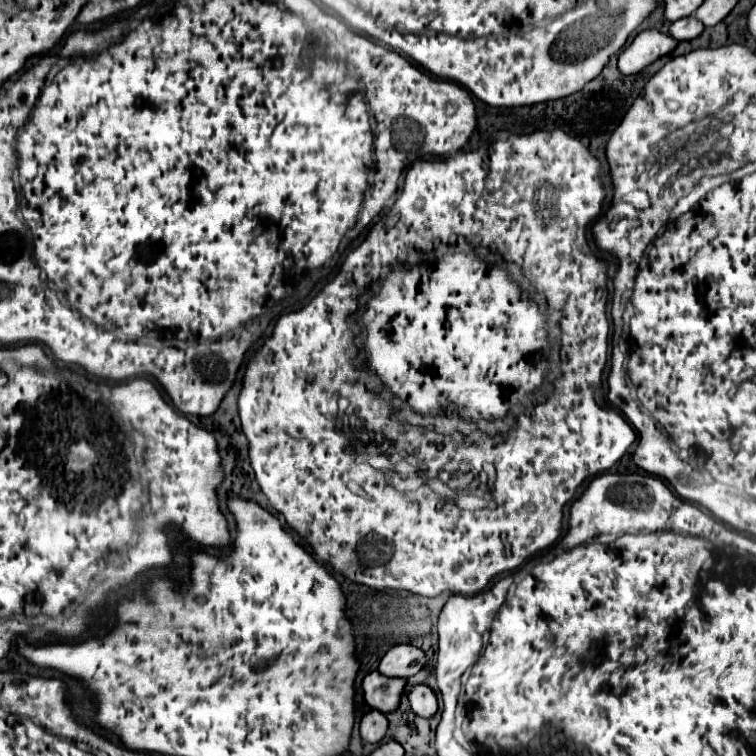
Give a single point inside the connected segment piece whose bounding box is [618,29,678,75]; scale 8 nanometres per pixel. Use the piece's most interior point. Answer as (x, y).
(649, 45)

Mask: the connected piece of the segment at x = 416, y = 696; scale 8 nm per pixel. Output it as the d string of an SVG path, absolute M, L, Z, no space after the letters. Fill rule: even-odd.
M414 685L412 687L410 705L412 705L412 711L420 717L432 717L438 711L436 693L428 685Z

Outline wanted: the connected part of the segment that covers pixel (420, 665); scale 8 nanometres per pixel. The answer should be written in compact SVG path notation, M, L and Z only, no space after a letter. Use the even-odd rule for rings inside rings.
M410 643L394 645L380 661L378 671L386 677L412 677L426 667L426 653Z

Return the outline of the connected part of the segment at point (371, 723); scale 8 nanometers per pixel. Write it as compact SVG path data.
M370 711L362 717L362 723L360 723L360 735L364 741L368 743L378 743L386 737L386 731L388 731L388 719L384 713L380 711Z

